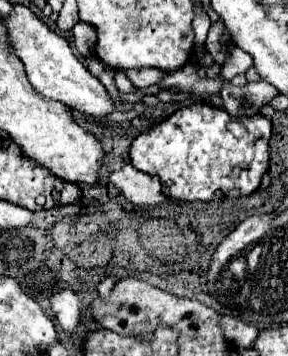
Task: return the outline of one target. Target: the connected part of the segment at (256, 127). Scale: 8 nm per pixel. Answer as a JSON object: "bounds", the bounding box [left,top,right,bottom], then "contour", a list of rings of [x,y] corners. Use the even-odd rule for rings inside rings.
{"bounds":[130,104,272,202],"contour":[[[192,104],[188,108],[174,112],[170,118],[156,124],[152,130],[140,134],[132,144],[148,144],[148,146],[132,148],[130,160],[136,168],[146,170],[148,174],[158,174],[162,182],[162,192],[170,200],[210,202],[216,190],[222,190],[226,198],[242,198],[258,190],[262,176],[270,168],[270,144],[268,142],[271,136],[272,122],[262,114],[254,114],[250,118],[234,118],[234,116],[228,116],[228,112],[222,108],[212,108],[206,104]],[[230,122],[242,124],[246,128],[246,134],[242,138],[236,138],[228,130]]]}

